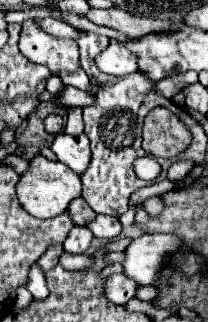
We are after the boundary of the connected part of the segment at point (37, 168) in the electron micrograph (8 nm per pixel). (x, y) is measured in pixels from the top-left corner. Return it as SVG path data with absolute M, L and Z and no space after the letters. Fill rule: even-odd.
M37 154L29 160L29 168L21 174L17 184L17 198L21 206L35 218L53 218L67 210L73 198L81 196L81 180L59 160L49 160L43 154Z

